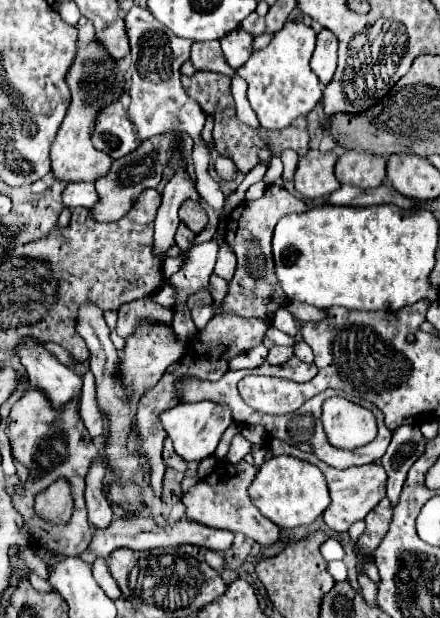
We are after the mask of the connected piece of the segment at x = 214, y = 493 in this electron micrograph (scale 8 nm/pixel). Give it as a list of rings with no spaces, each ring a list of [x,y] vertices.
[[[244,460],[234,464],[234,470],[230,464],[214,470],[208,478],[200,480],[194,488],[190,488],[182,502],[186,506],[186,516],[200,522],[208,524],[210,528],[222,528],[222,530],[232,530],[232,532],[244,532],[248,538],[256,540],[262,546],[272,546],[274,542],[280,540],[280,528],[272,524],[268,518],[264,518],[258,508],[250,502],[248,496],[248,486],[254,480],[258,468],[246,464]]]

